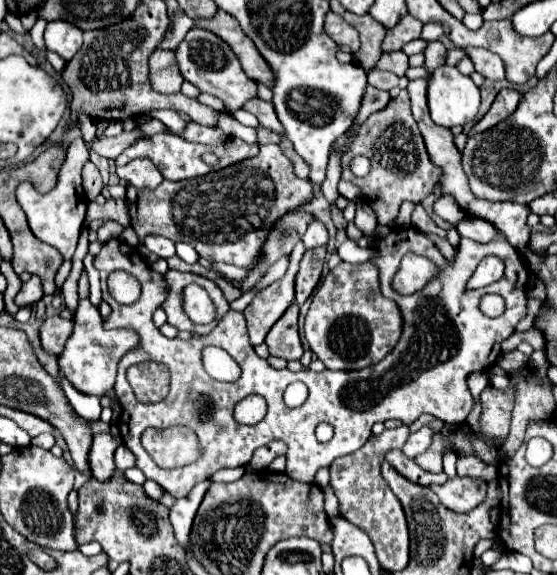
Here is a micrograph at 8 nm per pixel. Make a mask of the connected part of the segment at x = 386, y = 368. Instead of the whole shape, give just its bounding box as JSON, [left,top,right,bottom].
[93,228,529,498]

